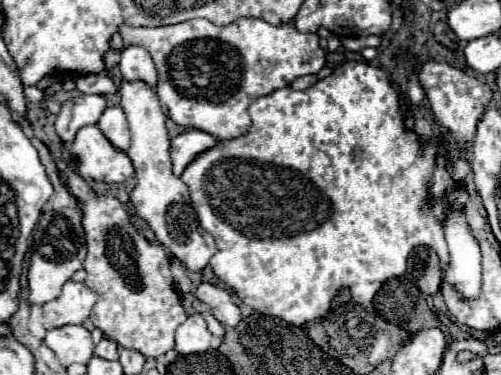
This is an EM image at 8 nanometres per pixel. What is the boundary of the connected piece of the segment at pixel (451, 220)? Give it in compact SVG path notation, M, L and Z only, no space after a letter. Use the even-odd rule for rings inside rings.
M453 206L445 218L445 238L449 244L449 270L445 280L465 298L477 298L481 288L481 252L477 238L465 220L465 208Z

